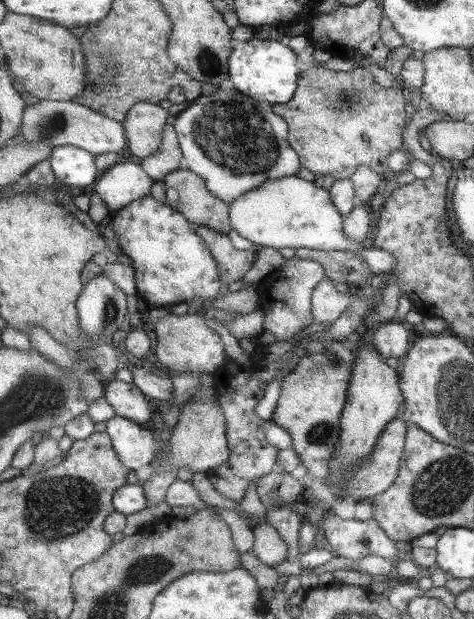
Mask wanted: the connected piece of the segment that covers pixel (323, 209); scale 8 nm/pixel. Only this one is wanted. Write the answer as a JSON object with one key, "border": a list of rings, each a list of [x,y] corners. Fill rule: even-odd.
{"border":[[[297,175],[269,179],[253,192],[242,195],[230,204],[232,228],[248,238],[257,248],[311,248],[331,251],[349,251],[362,254],[374,274],[391,273],[397,267],[397,258],[389,251],[365,249],[361,242],[345,236],[344,217],[333,203],[331,192],[317,186],[314,181],[303,180]]]}

